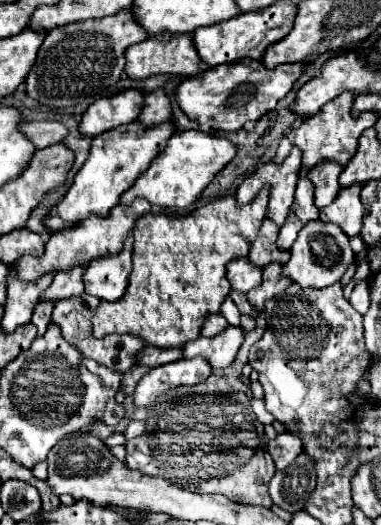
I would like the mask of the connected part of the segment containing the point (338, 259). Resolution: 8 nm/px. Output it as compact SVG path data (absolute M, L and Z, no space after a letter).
M317 219L317 221L309 221L299 231L297 241L291 247L291 259L283 265L283 275L291 277L301 287L321 289L321 287L329 287L329 285L337 283L353 259L355 259L355 255L349 245L349 237L341 231L341 227L323 223Z

